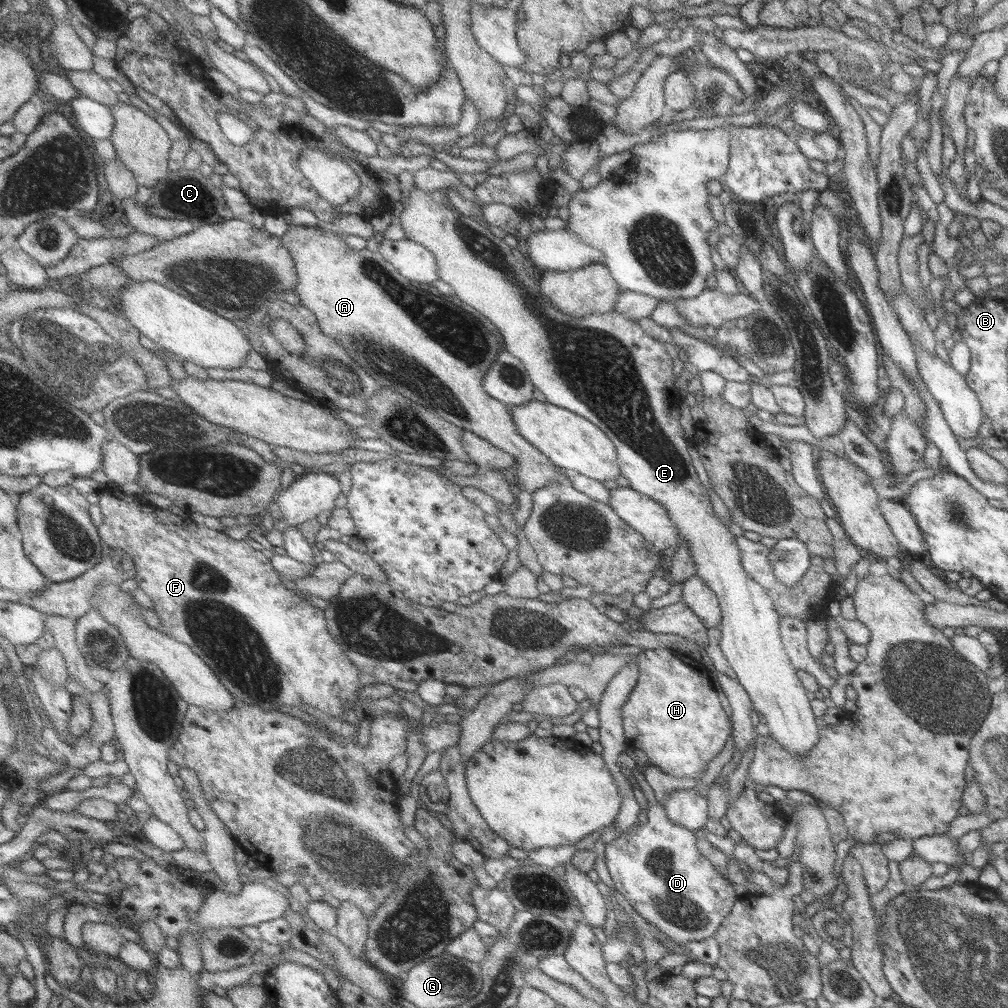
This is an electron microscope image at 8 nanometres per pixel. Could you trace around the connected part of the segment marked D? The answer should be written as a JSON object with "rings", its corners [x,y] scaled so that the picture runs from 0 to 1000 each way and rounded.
{"rings":[[[630,763],[627,770],[642,794],[642,815],[630,818],[618,829],[601,830],[599,852],[608,875],[607,883],[614,885],[636,911],[673,938],[708,930],[715,914],[726,903],[727,896],[733,889],[729,888],[725,875],[712,866],[704,853],[692,846],[688,824],[668,817],[660,810],[657,797],[650,795],[637,766]]]}

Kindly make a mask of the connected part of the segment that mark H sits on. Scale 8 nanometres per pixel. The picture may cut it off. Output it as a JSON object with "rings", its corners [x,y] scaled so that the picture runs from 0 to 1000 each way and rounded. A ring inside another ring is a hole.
{"rings":[[[668,643],[637,645],[631,650],[630,656],[633,663],[631,678],[615,702],[617,725],[622,741],[636,744],[642,750],[643,760],[651,761],[658,768],[677,773],[691,770],[693,774],[703,755],[713,748],[724,728],[723,713],[713,699],[711,687],[707,684],[701,666]]]}

